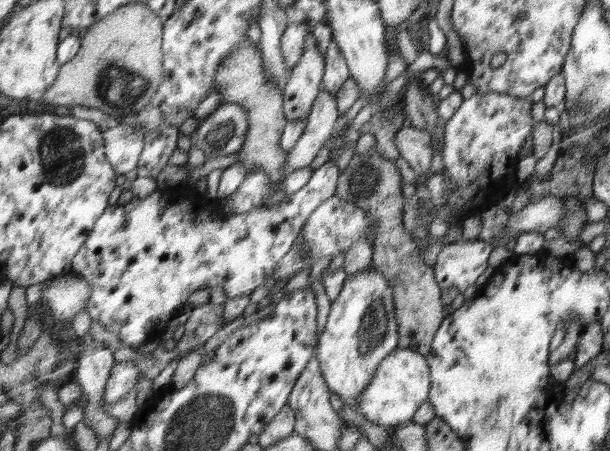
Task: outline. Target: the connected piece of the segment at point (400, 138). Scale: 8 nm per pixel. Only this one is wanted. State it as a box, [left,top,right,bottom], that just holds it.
[394,125,433,178]

